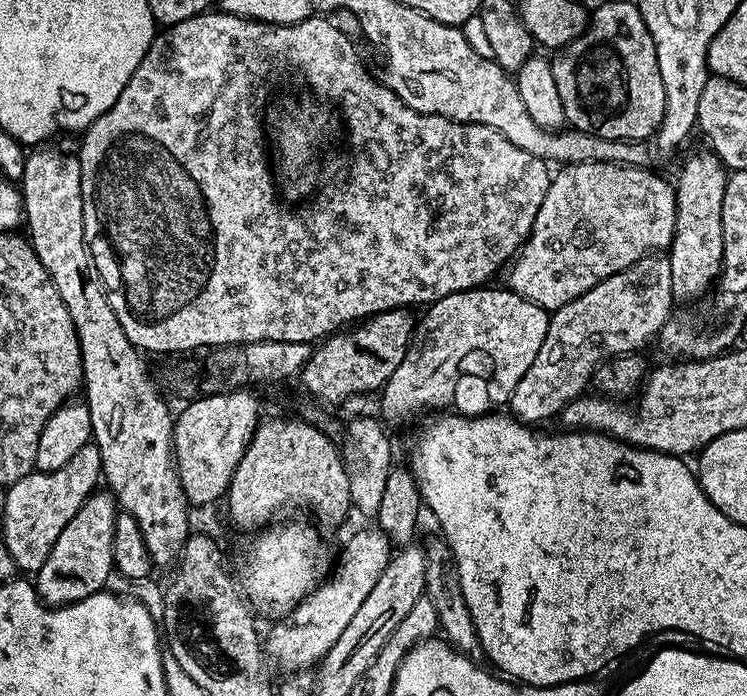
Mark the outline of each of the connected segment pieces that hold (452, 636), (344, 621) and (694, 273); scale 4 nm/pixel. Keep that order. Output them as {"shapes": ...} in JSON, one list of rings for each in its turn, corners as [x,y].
{"shapes":[[[[426,506],[418,510],[416,531],[422,537],[432,532],[426,538],[425,544],[422,544],[424,554],[424,591],[425,597],[435,608],[437,616],[437,625],[443,634],[443,637],[457,651],[464,655],[478,660],[483,657],[480,638],[477,634],[477,628],[474,626],[472,617],[470,617],[469,607],[466,606],[465,594],[463,594],[461,579],[458,578],[456,562],[452,556],[452,550],[447,540],[440,535],[440,523],[437,516]]],[[[378,527],[358,529],[345,542],[332,580],[325,579],[301,604],[292,609],[290,613],[292,640],[272,644],[269,648],[267,645],[267,655],[269,657],[272,655],[276,659],[277,666],[285,668],[288,672],[296,672],[299,668],[311,669],[319,665],[330,650],[330,646],[338,642],[342,630],[346,630],[347,624],[354,619],[354,613],[362,607],[362,602],[366,602],[370,590],[374,590],[374,582],[382,578],[393,555],[393,545]]],[[[711,150],[692,156],[684,164],[680,177],[674,180],[676,190],[676,229],[671,248],[666,255],[670,262],[670,278],[672,279],[672,299],[677,305],[688,306],[709,294],[715,285],[720,269],[723,266],[723,222],[722,198],[726,194],[726,186],[730,172],[716,153]]]]}

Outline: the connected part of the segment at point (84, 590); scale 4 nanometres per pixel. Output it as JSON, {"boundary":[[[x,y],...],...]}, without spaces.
{"boundary":[[[97,490],[88,497],[88,501],[66,522],[54,550],[42,562],[42,570],[35,573],[34,587],[37,596],[48,606],[63,606],[82,602],[96,592],[105,591],[107,575],[114,571],[112,563],[112,543],[114,542],[114,522],[118,505],[107,491]]]}

